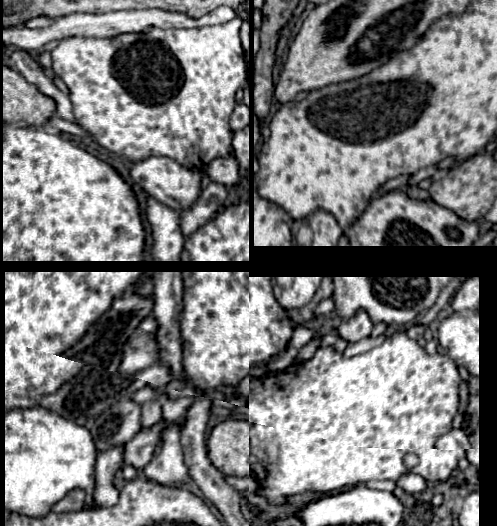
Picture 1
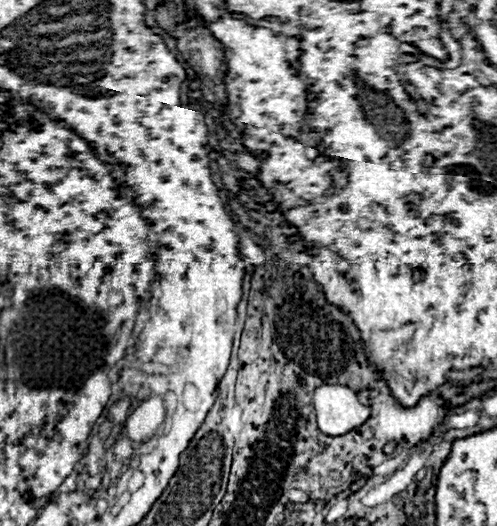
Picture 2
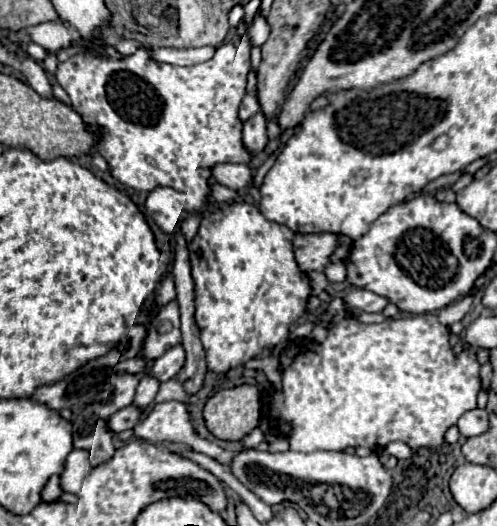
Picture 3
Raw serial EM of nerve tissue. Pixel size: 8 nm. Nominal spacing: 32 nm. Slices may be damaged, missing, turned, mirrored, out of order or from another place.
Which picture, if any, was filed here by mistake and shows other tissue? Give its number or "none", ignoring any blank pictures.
2

